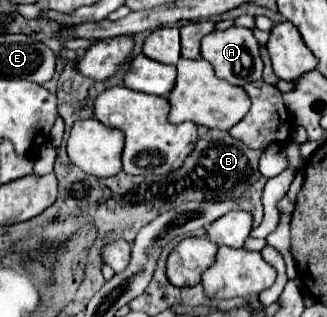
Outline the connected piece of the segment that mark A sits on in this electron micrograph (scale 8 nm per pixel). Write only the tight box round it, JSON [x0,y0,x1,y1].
[202,27,262,85]

